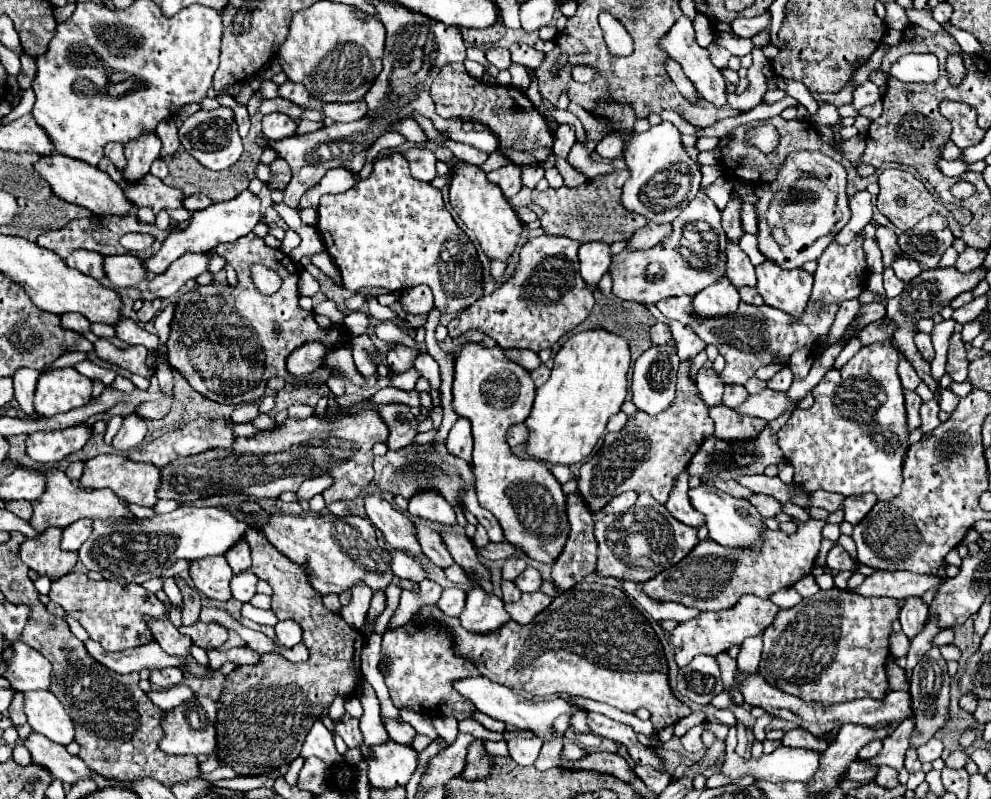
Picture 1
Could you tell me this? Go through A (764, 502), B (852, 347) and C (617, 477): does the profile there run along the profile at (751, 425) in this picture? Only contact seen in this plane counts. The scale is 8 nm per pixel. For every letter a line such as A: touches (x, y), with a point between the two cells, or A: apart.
A: apart
B: apart
C: touches (712, 420)

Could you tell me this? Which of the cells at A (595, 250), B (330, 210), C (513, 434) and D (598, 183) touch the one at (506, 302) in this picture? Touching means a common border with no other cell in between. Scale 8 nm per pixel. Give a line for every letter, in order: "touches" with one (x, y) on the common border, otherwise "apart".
A: touches (580, 271)
B: touches (466, 307)
C: apart
D: touches (563, 235)

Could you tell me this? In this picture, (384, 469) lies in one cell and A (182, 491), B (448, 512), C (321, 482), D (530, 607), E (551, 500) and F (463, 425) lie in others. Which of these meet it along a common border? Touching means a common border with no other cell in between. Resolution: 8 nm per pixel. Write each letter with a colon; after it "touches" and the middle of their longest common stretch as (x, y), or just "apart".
A: touches (372, 467)
B: touches (436, 492)
C: apart
D: apart
E: touches (473, 473)
F: touches (455, 455)

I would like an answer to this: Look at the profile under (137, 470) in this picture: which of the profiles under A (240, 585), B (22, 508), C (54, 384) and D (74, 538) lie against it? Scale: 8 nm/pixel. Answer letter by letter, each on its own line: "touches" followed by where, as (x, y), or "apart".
A: apart
B: apart
C: apart
D: apart

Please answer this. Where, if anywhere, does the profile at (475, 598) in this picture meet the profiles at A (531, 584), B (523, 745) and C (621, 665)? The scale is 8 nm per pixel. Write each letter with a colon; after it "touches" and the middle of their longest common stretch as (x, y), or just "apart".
A: apart
B: apart
C: touches (481, 632)

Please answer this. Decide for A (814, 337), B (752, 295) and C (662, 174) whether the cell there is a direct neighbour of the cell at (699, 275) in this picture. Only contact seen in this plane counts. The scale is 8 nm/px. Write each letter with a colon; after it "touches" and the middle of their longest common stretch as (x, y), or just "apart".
A: touches (674, 295)
B: apart
C: touches (685, 206)

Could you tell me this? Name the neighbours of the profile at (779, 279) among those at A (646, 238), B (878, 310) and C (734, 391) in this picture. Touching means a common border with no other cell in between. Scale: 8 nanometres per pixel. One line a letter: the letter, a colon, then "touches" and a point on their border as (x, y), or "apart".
A: apart
B: apart
C: apart

